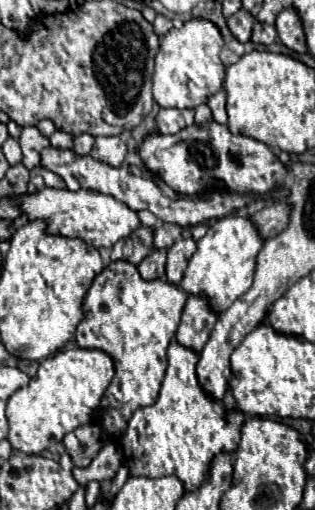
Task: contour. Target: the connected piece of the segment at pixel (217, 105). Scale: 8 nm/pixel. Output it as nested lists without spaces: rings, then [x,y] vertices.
[[[219,91],[219,93],[211,95],[211,97],[209,97],[209,101],[207,101],[207,105],[209,105],[209,109],[211,109],[211,113],[213,113],[213,119],[215,119],[217,123],[227,123],[225,93],[223,93],[223,91]]]

